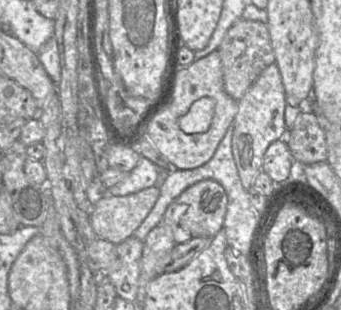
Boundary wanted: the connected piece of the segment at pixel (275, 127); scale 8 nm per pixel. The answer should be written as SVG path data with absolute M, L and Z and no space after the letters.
M277 64L267 66L238 101L233 121L232 154L242 186L248 191L262 171L263 157L268 146L287 133L284 122L286 95Z

